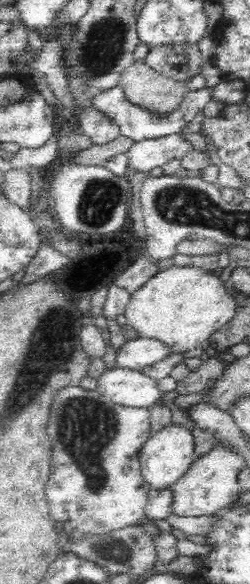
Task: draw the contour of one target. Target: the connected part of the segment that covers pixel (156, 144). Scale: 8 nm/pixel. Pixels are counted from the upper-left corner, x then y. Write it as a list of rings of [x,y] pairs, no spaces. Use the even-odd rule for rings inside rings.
[[[169,134],[169,136],[157,138],[157,140],[135,142],[131,146],[131,150],[127,152],[129,162],[127,162],[127,172],[123,176],[127,178],[131,172],[151,174],[151,170],[163,168],[173,158],[183,160],[185,152],[191,148],[193,146],[187,140],[183,140],[179,134]]]

